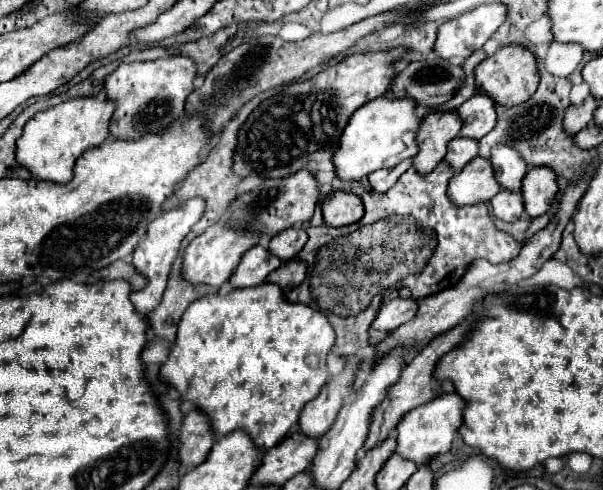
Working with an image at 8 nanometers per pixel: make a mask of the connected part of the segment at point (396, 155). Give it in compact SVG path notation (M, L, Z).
M378 96L368 104L360 106L356 114L352 114L344 138L340 142L340 150L334 154L336 174L344 180L360 180L374 170L394 168L406 158L418 154L416 132L420 130L422 118L416 114L416 102L412 98L388 98Z

